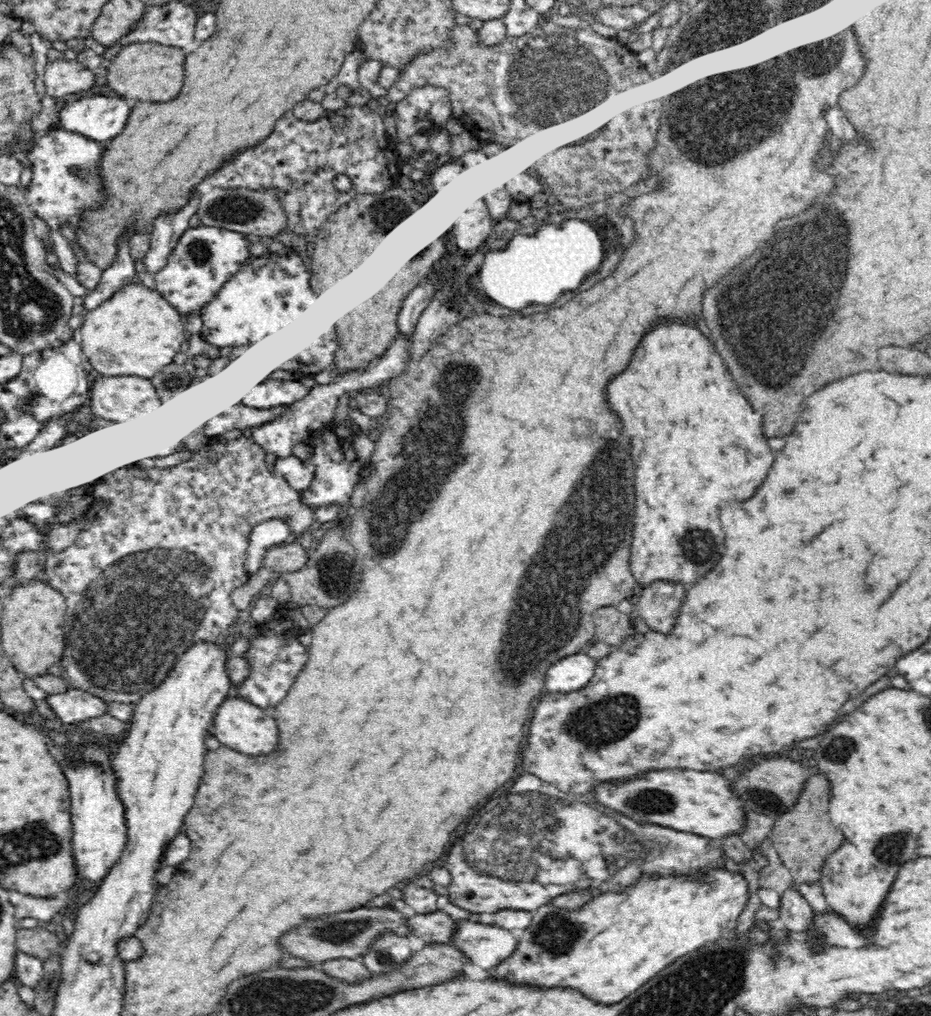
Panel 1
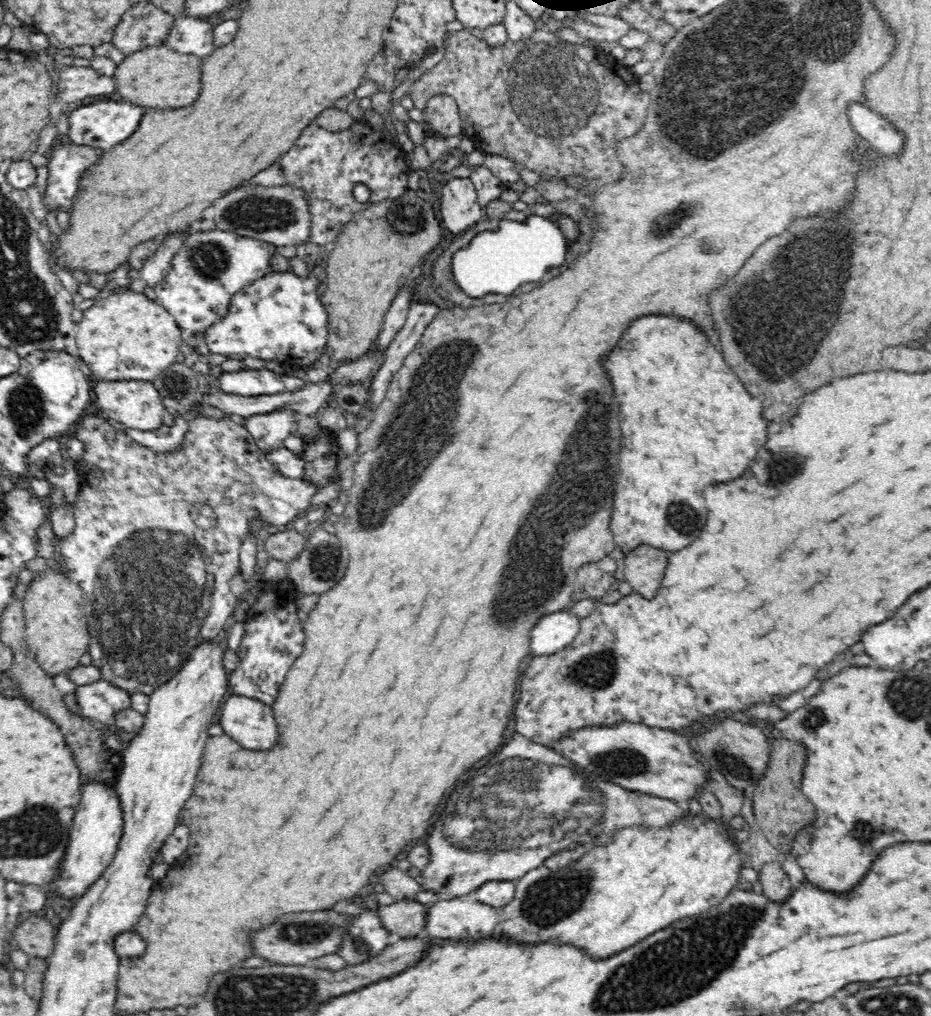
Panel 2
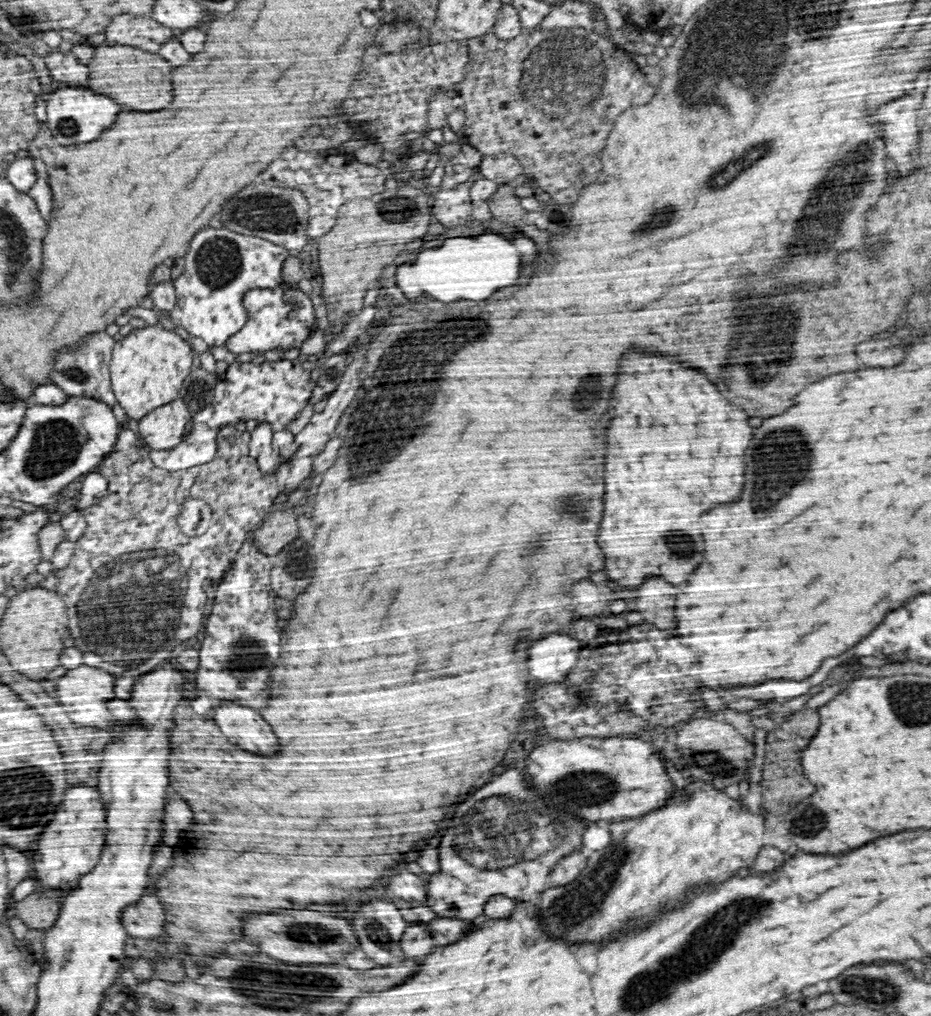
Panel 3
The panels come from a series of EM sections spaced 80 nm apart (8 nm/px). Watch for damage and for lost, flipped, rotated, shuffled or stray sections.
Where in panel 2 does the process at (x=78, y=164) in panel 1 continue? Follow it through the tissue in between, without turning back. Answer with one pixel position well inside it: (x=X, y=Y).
(x=65, y=160)

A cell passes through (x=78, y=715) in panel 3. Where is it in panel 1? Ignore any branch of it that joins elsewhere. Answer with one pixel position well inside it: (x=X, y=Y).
(x=77, y=707)

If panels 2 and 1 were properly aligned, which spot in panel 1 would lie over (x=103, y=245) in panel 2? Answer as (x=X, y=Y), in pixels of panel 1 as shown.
(x=100, y=242)

